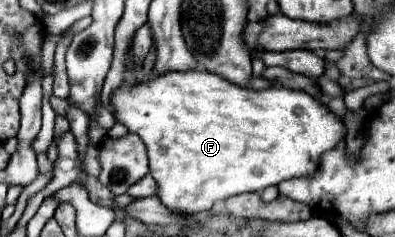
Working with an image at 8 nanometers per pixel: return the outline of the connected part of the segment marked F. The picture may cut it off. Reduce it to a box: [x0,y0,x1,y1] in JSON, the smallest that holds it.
[111,70,345,216]

